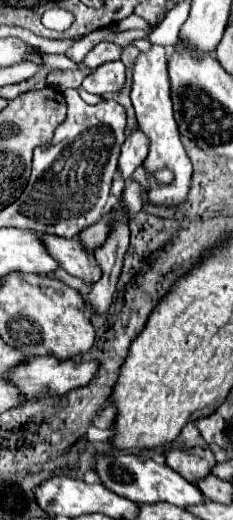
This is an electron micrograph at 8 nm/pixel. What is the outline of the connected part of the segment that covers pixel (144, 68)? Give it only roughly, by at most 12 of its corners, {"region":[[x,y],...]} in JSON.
{"region":[[163,45],[139,53],[131,101],[149,137],[147,171],[155,205],[175,207],[191,185],[191,161],[173,119]]}

